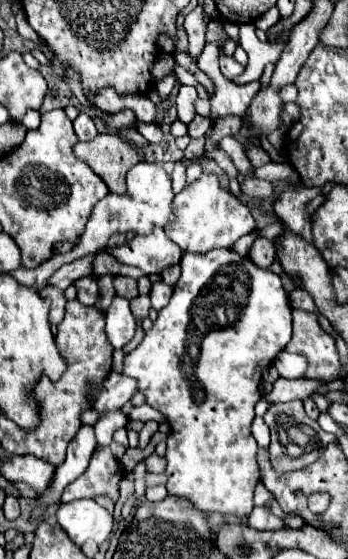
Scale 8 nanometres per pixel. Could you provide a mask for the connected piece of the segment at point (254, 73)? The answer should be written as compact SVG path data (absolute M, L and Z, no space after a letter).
M248 23L248 25L242 25L239 28L240 45L245 48L248 54L248 67L244 69L244 73L240 77L236 77L232 83L236 85L244 85L244 83L250 83L250 81L256 81L262 73L264 73L264 67L268 63L276 63L280 53L282 53L282 41L278 41L276 45L272 43L262 43L256 33L254 33L254 23Z

